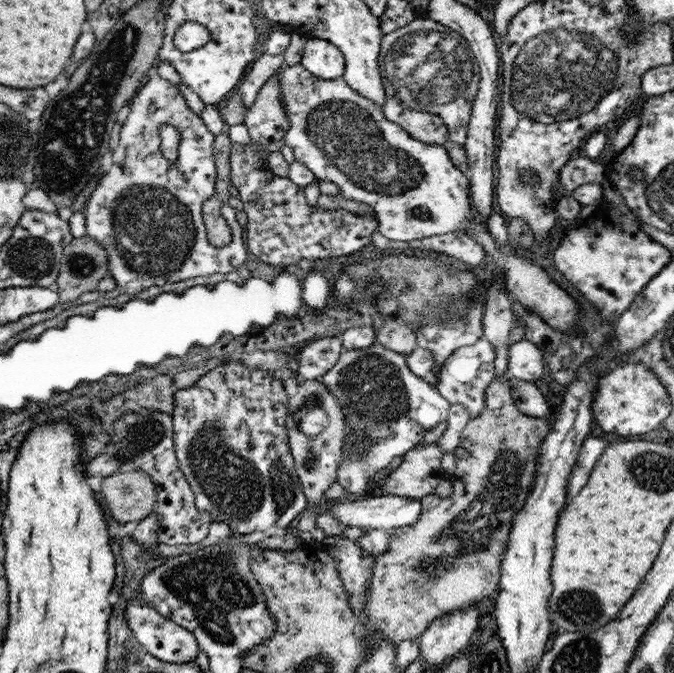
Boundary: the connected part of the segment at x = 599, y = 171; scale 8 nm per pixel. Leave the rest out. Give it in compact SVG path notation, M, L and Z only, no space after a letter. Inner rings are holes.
M583 154L574 156L560 169L560 181L564 184L564 194L560 197L571 196L573 190L582 184L602 183L607 172L605 167L602 163L591 160Z

